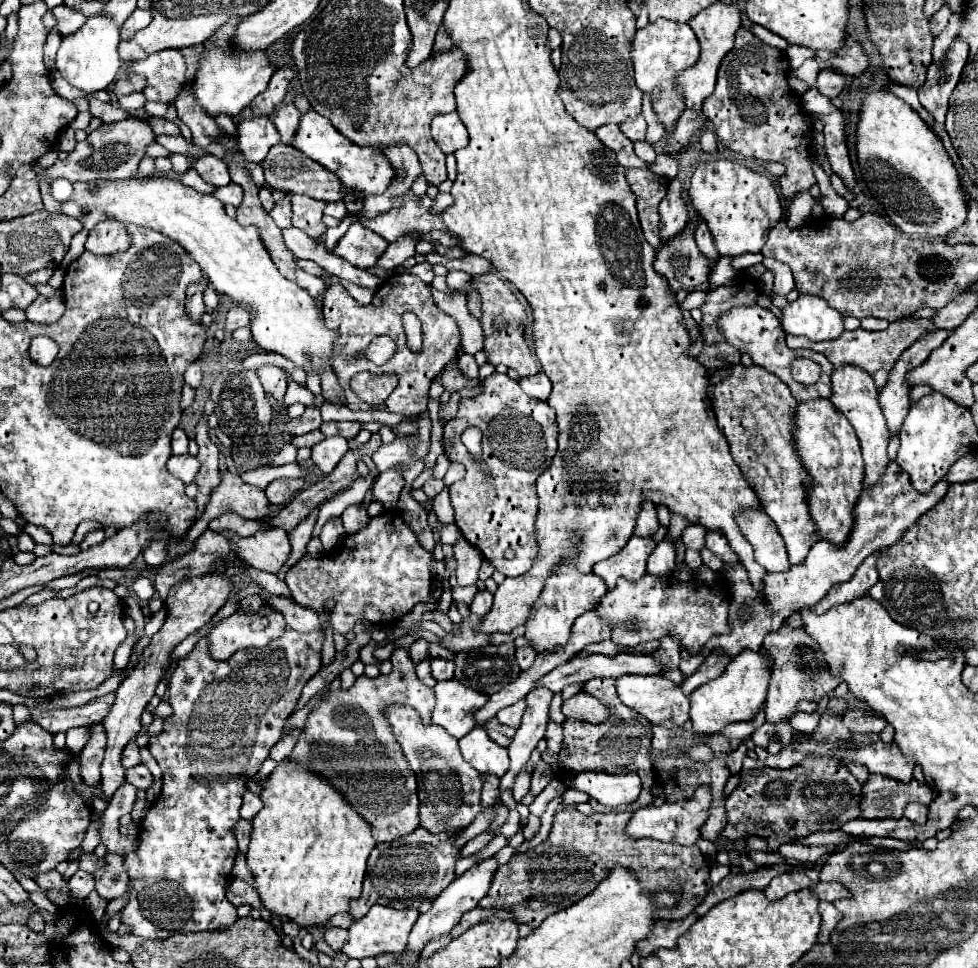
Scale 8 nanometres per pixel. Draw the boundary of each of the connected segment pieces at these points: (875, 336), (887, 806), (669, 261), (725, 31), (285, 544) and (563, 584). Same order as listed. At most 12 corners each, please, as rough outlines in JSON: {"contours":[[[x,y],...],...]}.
{"contours":[[[928,319],[884,331],[844,331],[822,343],[834,369],[862,367],[882,391],[906,347],[928,333]],[[870,775],[862,785],[864,819],[900,819],[912,801],[936,791],[916,779]],[[698,221],[656,251],[672,291],[708,291],[708,261],[694,243]],[[714,3],[690,19],[700,41],[678,75],[686,109],[702,111],[740,27],[738,5]],[[282,529],[226,533],[252,567],[278,573],[292,545]],[[562,563],[546,581],[526,639],[538,655],[568,643],[606,585]]]}

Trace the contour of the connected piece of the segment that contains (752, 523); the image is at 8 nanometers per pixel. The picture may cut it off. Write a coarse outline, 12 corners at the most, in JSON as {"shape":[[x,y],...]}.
{"shape":[[762,509],[738,527],[766,571],[790,569],[782,537]]}

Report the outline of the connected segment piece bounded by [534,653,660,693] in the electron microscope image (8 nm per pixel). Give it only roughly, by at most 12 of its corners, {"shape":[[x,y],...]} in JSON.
{"shape":[[652,655],[574,657],[536,687],[560,693],[594,677],[656,675]]}

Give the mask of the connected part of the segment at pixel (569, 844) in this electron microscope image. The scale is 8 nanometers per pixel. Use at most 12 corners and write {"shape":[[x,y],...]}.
{"shape":[[558,809],[550,839],[512,855],[478,907],[538,927],[616,863],[658,919],[684,919],[712,887],[696,845],[628,839],[630,811]]}

